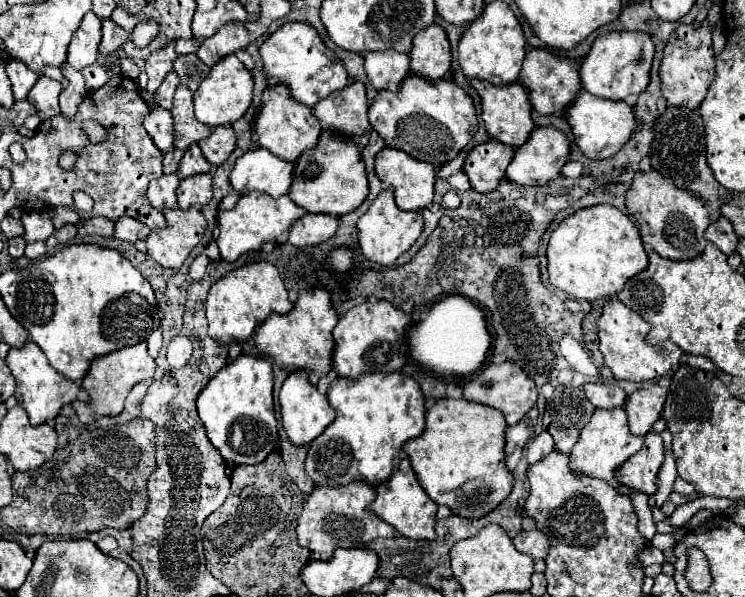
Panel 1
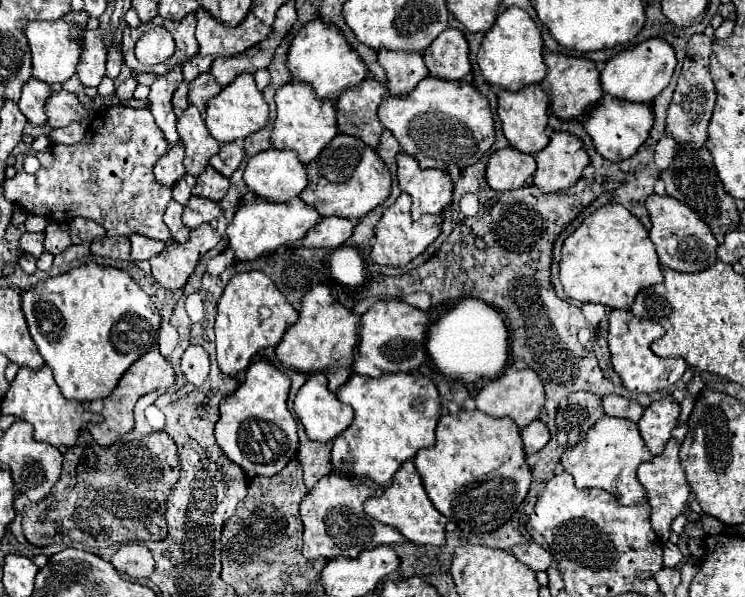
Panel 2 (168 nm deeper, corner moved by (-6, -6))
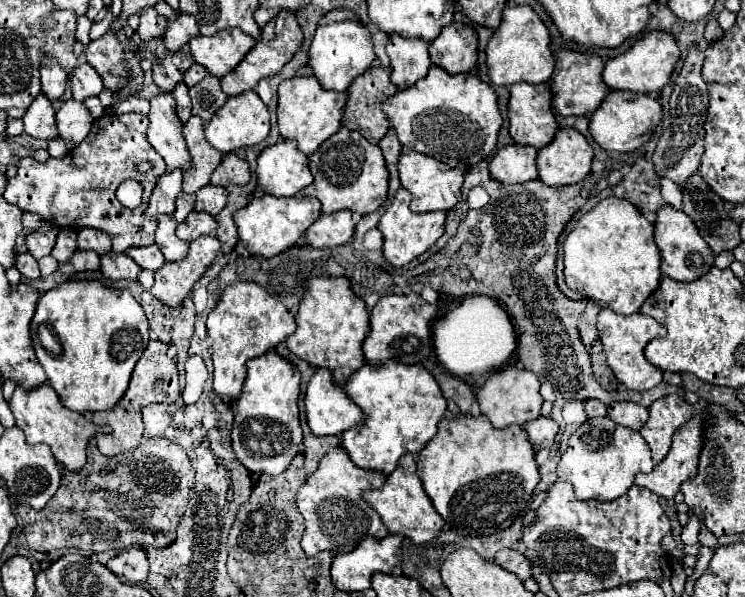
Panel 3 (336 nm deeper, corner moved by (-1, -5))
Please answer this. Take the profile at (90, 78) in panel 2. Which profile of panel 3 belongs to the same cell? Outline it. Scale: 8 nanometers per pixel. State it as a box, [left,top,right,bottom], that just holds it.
[70,63,104,101]

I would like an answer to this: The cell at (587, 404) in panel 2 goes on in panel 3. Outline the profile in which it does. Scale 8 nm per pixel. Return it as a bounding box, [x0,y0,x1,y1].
[584,399,606,419]

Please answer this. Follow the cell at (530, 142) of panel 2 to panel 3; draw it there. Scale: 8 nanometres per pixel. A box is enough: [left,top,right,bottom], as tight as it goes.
[508,83,558,149]

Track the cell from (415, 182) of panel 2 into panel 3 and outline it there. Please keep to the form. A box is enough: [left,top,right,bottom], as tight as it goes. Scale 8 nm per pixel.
[398,151,464,213]

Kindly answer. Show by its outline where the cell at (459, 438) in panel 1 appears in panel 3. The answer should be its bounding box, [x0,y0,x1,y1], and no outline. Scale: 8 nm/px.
[416,415,540,537]

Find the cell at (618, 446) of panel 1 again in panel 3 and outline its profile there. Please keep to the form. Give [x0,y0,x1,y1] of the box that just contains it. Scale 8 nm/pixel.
[558,417,654,501]

